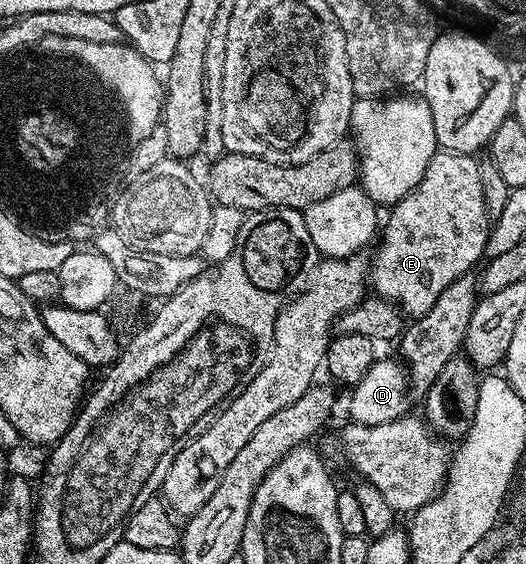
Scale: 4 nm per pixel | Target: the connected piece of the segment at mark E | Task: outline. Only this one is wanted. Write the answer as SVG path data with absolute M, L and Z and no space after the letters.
M437 151L429 159L429 167L425 167L421 183L405 199L390 206L388 213L391 214L386 214L375 261L373 257L369 265L369 285L384 300L396 302L408 318L416 319L430 311L437 297L454 280L472 272L486 251L489 216L481 189L479 161L470 153Z

